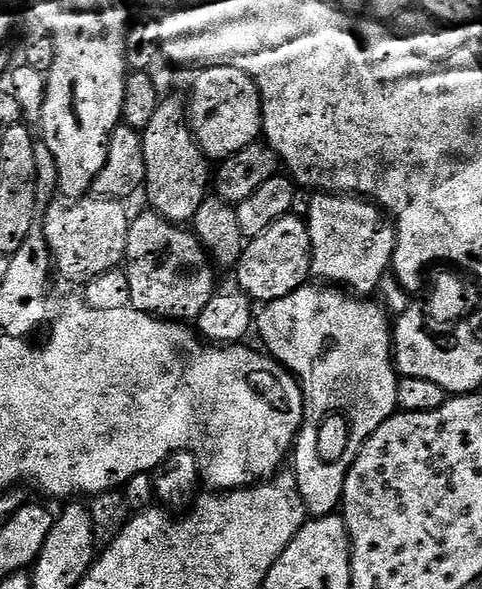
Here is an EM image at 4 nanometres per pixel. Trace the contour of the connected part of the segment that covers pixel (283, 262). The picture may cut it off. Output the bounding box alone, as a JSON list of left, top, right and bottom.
[237,212,311,304]

